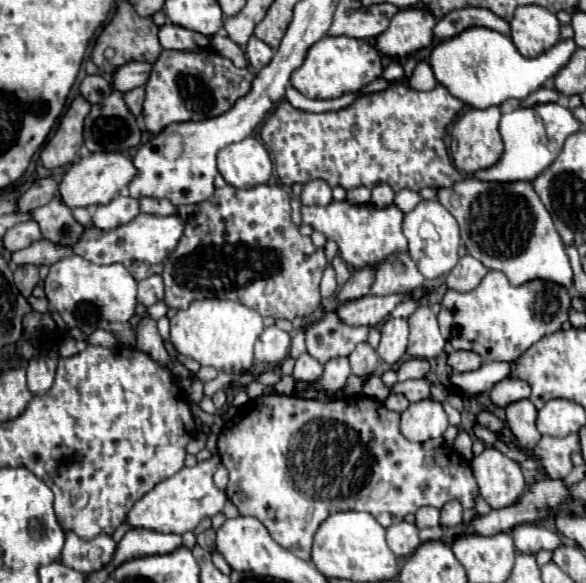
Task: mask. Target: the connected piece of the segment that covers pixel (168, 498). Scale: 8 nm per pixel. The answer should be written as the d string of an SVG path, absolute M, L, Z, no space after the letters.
M213 456L211 460L199 462L193 468L181 468L175 476L159 482L151 492L147 492L129 512L127 524L133 528L147 528L157 532L173 532L173 534L185 534L195 530L195 526L203 518L213 518L221 512L227 496L225 492L217 490L213 484L213 472L217 468L219 456Z

